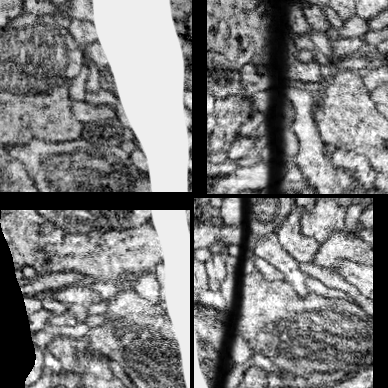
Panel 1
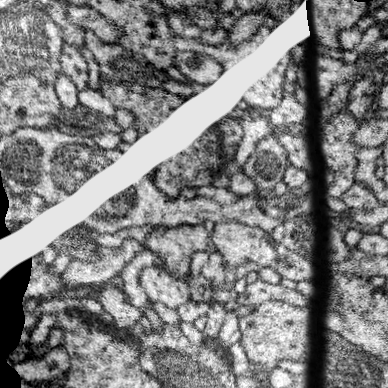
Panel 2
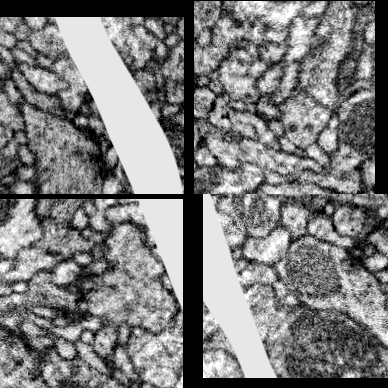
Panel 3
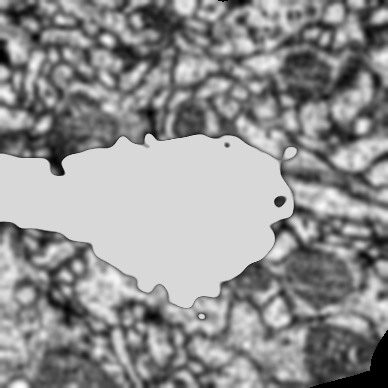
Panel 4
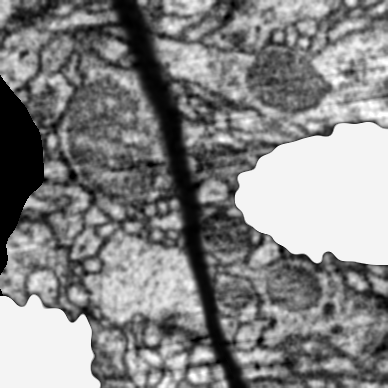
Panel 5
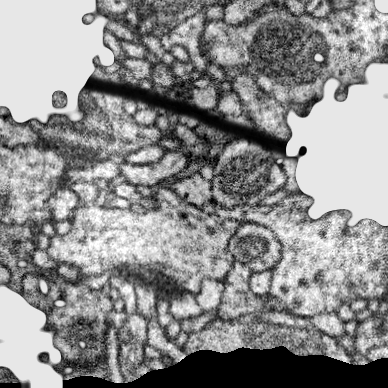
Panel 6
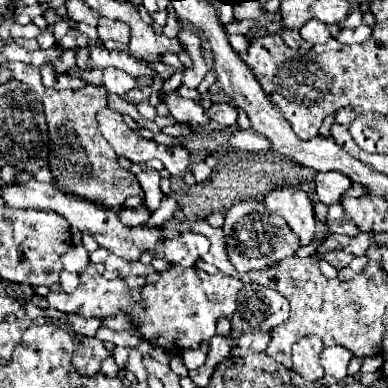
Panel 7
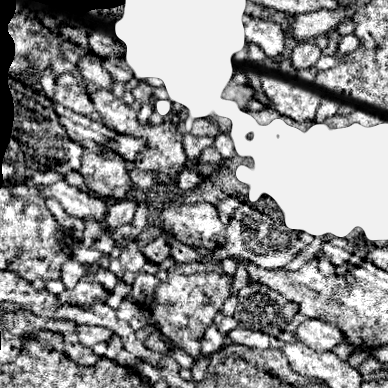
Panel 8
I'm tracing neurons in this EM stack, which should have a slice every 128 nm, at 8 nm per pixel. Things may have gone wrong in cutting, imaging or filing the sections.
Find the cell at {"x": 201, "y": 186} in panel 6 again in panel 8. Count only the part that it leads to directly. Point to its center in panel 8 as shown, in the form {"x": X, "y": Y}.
{"x": 158, "y": 250}

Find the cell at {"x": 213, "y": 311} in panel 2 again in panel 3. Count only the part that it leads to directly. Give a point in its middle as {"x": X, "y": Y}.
{"x": 105, "y": 341}

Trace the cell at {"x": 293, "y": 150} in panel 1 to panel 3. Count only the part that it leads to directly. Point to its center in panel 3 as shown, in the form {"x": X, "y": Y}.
{"x": 203, "y": 157}

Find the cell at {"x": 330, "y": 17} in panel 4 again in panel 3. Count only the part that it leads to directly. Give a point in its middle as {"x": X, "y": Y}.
{"x": 315, "y": 9}

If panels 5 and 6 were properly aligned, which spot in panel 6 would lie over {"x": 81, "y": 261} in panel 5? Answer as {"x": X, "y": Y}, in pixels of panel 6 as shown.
{"x": 56, "y": 220}

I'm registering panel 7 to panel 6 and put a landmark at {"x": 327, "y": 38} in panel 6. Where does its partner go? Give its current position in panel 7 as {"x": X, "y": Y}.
{"x": 342, "y": 67}

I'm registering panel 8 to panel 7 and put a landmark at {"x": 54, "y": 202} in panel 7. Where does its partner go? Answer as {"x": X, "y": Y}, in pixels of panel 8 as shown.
{"x": 57, "y": 194}

